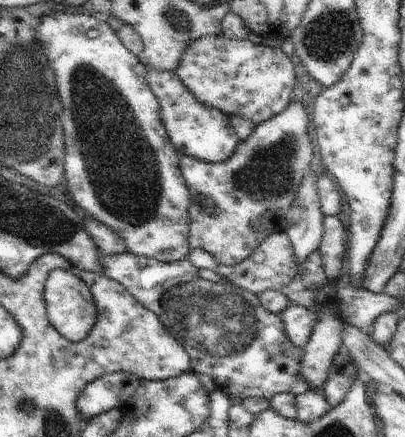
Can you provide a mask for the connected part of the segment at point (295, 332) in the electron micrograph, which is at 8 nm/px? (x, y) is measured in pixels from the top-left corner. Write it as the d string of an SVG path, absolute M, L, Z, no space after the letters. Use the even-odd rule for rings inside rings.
M292 304L284 309L279 317L284 323L284 331L290 343L298 349L303 349L310 339L310 333L314 331L314 325L318 323L316 312L313 313L306 307Z

